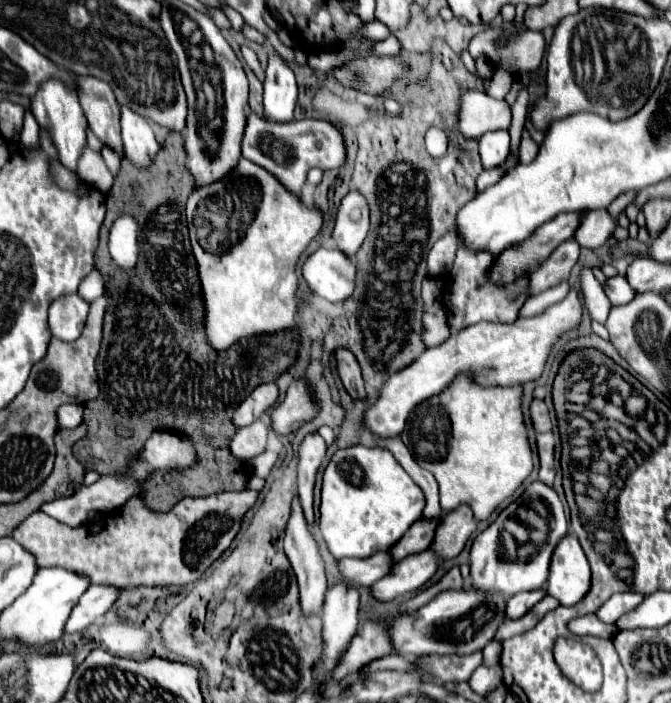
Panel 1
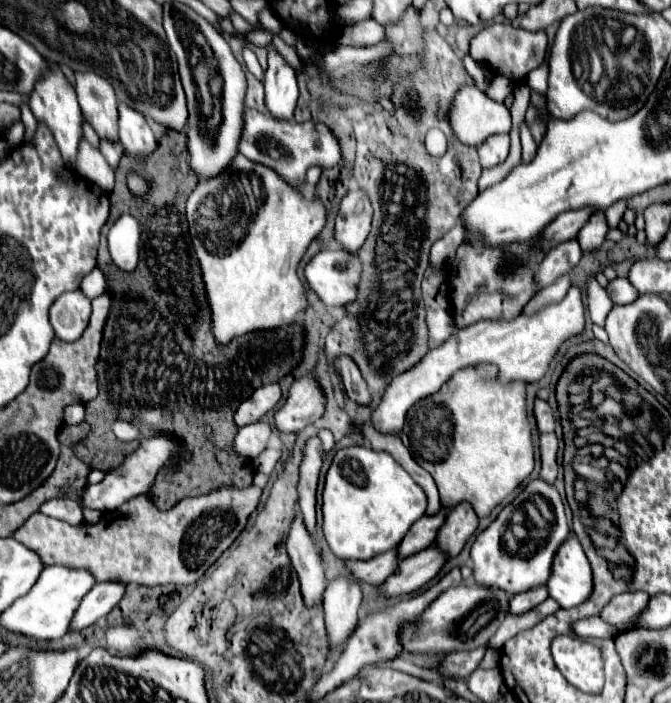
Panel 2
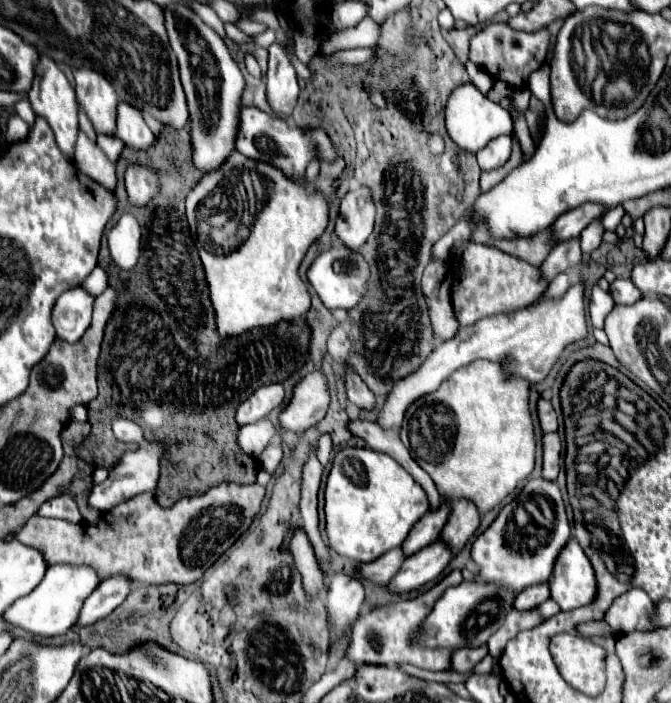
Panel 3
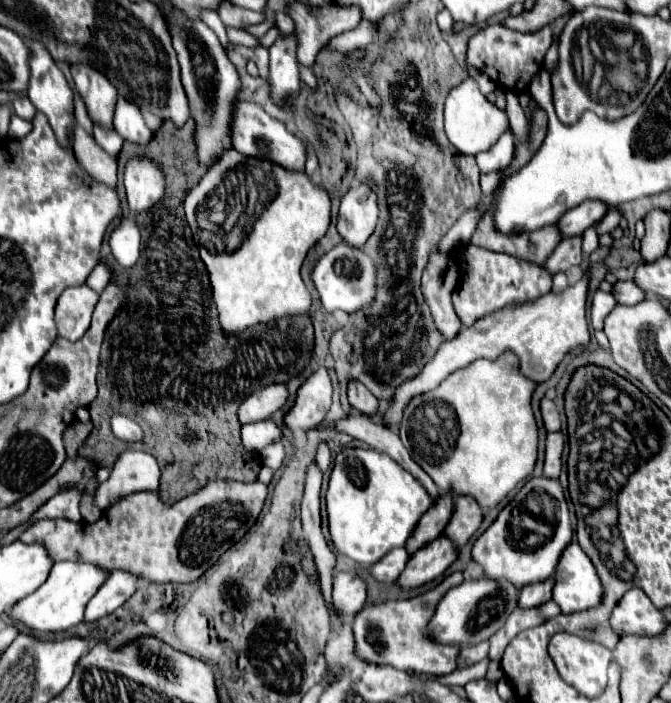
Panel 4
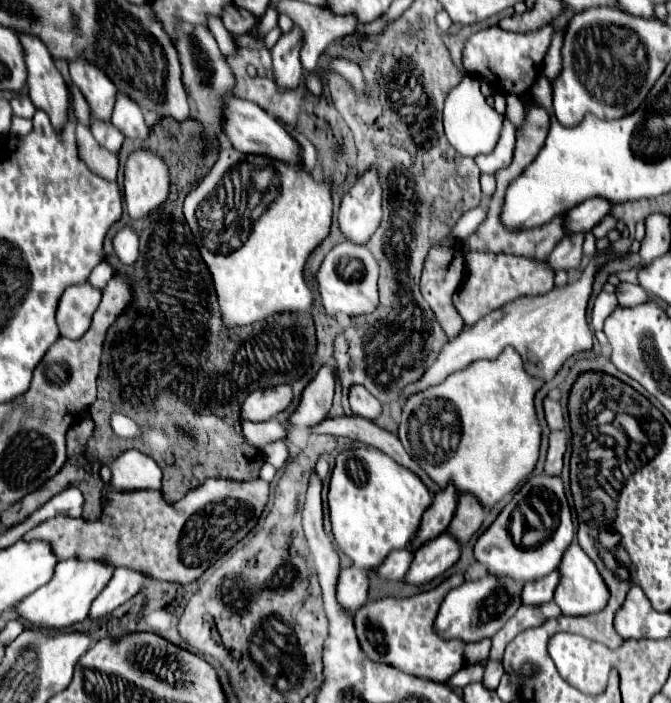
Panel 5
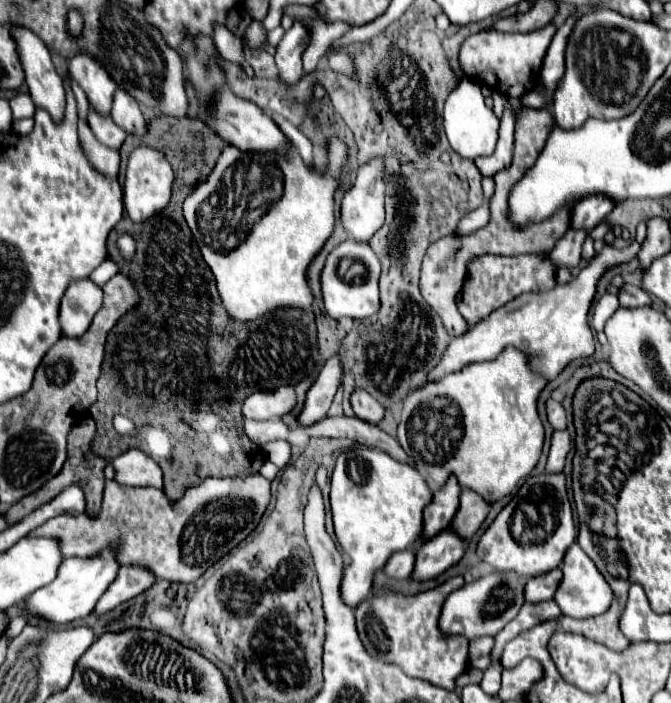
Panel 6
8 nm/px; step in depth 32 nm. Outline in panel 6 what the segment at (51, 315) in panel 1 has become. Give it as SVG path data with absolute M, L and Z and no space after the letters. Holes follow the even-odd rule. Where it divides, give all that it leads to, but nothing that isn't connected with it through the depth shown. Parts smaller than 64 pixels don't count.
M90 278L76 280L66 288L60 308L62 334L82 336L102 304L102 288Z

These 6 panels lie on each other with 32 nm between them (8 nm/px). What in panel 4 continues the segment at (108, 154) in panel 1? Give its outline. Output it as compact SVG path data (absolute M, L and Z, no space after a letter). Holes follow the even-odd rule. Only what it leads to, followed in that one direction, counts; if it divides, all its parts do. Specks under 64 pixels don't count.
M94 124L94 140L110 154L110 156L118 156L120 148L122 148L122 138L114 128L102 128Z

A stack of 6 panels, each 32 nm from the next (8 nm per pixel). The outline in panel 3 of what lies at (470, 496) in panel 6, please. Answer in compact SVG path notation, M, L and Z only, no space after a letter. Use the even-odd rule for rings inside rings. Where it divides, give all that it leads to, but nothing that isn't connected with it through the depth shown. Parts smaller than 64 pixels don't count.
M456 500L452 502L452 512L440 538L450 544L454 554L458 554L458 550L462 550L462 546L470 540L470 536L478 530L478 526L480 512L472 504L472 500Z

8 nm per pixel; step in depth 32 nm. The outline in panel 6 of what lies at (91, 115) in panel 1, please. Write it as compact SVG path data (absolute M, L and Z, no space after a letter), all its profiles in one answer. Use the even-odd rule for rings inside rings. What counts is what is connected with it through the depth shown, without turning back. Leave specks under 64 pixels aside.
M78 52L68 62L68 66L70 66L72 80L76 80L84 88L96 112L110 114L116 82L112 80L112 76L108 76L108 72L104 72L104 66L100 64L100 60L92 60L88 52Z

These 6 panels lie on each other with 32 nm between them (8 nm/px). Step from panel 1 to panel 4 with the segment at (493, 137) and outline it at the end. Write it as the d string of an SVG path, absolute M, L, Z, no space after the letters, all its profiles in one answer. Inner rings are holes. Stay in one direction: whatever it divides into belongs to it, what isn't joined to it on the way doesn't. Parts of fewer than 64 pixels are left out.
M508 129L504 132L504 136L500 136L498 142L492 146L492 150L476 154L476 162L478 162L480 170L482 172L496 172L496 170L506 168L512 162L514 144L516 144L516 138L514 138L512 130Z

